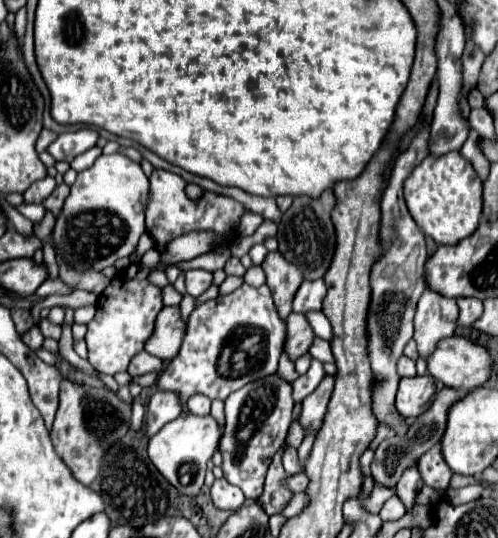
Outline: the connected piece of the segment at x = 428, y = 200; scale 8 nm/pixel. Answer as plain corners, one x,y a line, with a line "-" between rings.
448,153
448,157
426,157
414,173
406,179
404,185
406,205
410,215
424,231
424,235
432,237
436,245
456,245
458,241
470,237
478,225
482,215
482,181
476,175
474,167
458,153

